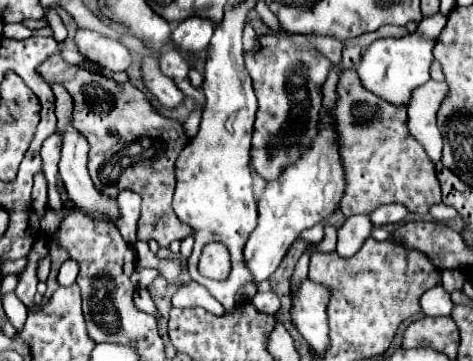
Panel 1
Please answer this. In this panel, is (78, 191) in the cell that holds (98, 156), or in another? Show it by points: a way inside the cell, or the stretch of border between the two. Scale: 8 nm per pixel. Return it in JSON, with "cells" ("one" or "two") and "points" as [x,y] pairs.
{"cells":"two","points":[[71,125],[85,137],[89,144],[87,167],[92,182],[100,189],[100,192],[116,198]]}

